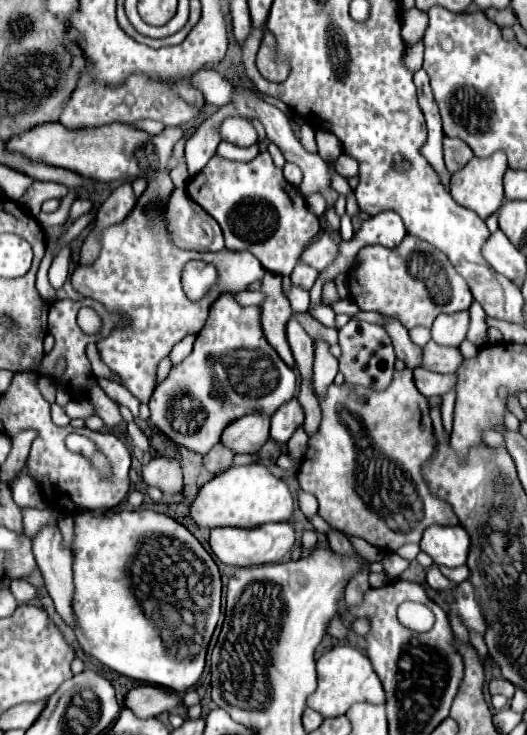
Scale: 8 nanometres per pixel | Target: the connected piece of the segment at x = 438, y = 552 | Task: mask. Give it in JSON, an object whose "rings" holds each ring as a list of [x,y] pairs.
{"rings":[[[462,525],[454,527],[428,527],[424,531],[420,549],[432,557],[436,565],[460,567],[466,563],[470,537]]]}

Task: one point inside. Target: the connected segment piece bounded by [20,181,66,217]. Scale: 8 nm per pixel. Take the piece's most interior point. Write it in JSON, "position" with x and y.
{"position":[38,192]}

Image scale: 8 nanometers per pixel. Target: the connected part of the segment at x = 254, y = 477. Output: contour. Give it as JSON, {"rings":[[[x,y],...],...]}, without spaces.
{"rings":[[[260,463],[232,467],[210,479],[190,505],[190,517],[198,527],[258,527],[268,521],[288,521],[294,511],[294,501],[288,485],[270,475]]]}

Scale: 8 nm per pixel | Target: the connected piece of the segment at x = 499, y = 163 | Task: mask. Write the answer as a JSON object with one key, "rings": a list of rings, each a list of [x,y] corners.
{"rings":[[[494,153],[486,159],[480,159],[480,157],[472,157],[464,169],[460,169],[458,173],[452,175],[450,179],[450,195],[452,199],[466,207],[466,209],[472,209],[474,213],[478,213],[480,219],[486,219],[490,217],[492,213],[496,213],[502,203],[504,203],[504,189],[502,189],[502,177],[504,177],[504,171],[508,169],[508,163],[506,163],[506,155],[504,153]]]}

